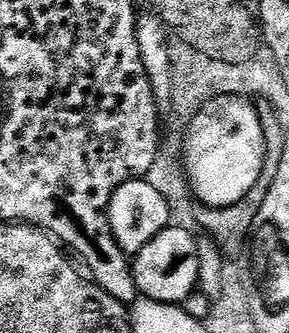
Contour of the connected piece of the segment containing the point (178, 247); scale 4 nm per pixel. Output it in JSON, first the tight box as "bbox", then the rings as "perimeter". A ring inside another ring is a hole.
{"bbox":[131,227,200,306],"perimeter":[[[167,227],[140,253],[132,257],[131,267],[138,293],[146,300],[181,306],[191,293],[198,291],[200,278],[198,237],[187,230]]]}

